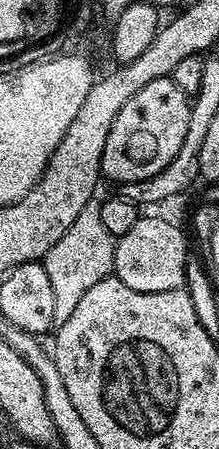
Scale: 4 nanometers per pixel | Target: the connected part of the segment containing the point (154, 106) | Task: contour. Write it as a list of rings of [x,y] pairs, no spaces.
[[[171,77],[153,80],[117,112],[113,128],[105,140],[102,173],[118,180],[139,182],[142,178],[153,176],[165,168],[177,156],[181,144],[185,141],[185,132],[189,132],[189,96],[173,84]]]

